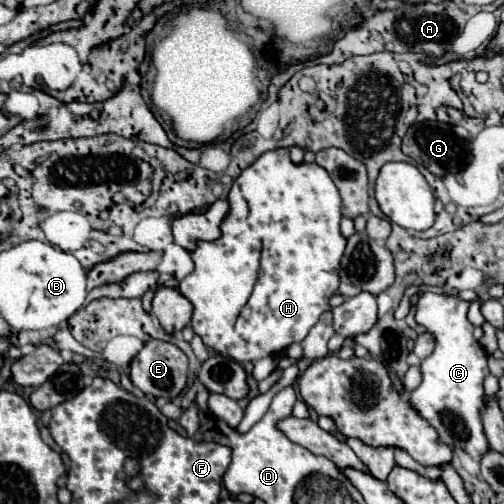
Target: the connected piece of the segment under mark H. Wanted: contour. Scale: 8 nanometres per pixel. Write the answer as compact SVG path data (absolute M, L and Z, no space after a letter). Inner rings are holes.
M275 149L263 153L235 179L229 203L231 211L220 226L221 237L217 241L199 241L195 251L190 253L195 261L195 271L179 283L179 293L191 301L191 327L207 347L225 353L239 363L255 363L261 357L279 355L295 341L301 343L319 315L329 309L329 299L339 287L339 261L347 243L339 231L341 197L323 167L317 163L293 165L287 149Z

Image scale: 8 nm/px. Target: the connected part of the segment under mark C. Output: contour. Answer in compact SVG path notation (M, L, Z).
M457 291L447 293L423 293L417 303L417 323L427 327L435 339L435 349L421 361L423 383L411 393L411 407L437 429L439 443L451 449L461 447L473 459L481 459L489 451L487 437L483 433L481 411L485 407L483 381L489 375L487 353L473 337L473 325L467 319L469 301L463 301Z

